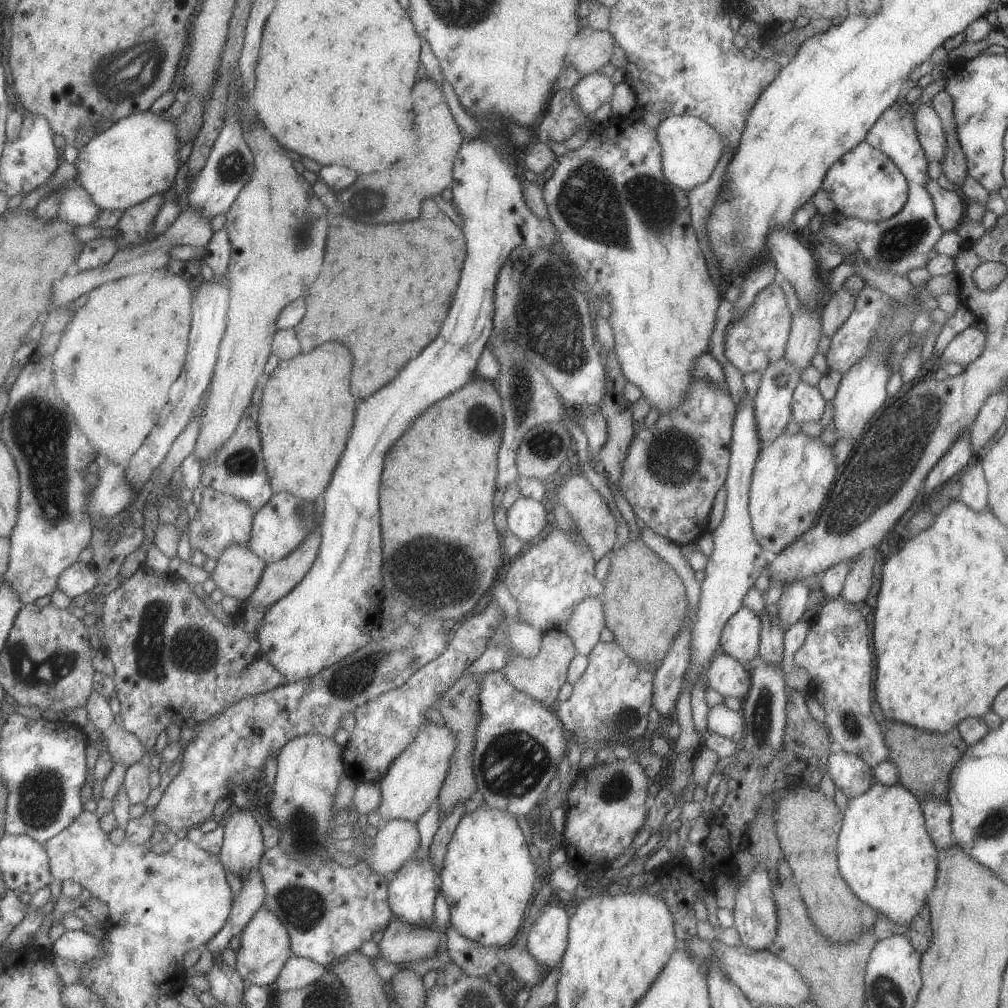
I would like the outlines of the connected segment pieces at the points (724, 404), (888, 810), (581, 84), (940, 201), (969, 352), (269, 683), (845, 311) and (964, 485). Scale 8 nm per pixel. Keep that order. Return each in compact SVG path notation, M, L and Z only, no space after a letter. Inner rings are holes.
M693 379L688 394L674 409L664 415L659 415L655 424L649 427L644 427L642 425L636 427L623 461L620 484L617 486L618 489L621 490L621 494L623 494L629 506L632 508L634 516L639 518L639 520L642 520L645 526L649 527L655 534L667 538L667 540L681 546L690 542L695 542L695 540L707 530L707 514L709 514L711 502L713 502L715 493L719 490L719 487L724 484L724 480L726 479L726 472L730 459L732 424L734 423L735 411L736 406L733 399L730 397L728 390L724 391L715 385L703 382L702 380Z
M873 782L863 794L847 800L836 838L836 863L847 886L863 904L884 914L898 925L909 924L925 906L927 892L935 884L938 852L925 828L924 814L917 797L899 782L883 786Z
M595 71L583 75L571 90L579 108L590 116L602 104L609 104L613 86L606 74Z
M930 178L926 183L926 191L934 204L935 216L943 232L956 232L963 218L963 197L955 190L946 191L940 188L935 179Z
M969 325L956 334L940 354L940 361L966 365L975 360L984 349L985 333Z
M141 564L137 567L136 571L126 578L122 584L119 584L114 590L110 591L106 596L103 597L102 604L102 622L100 626L103 628L103 634L100 636L101 643L105 645L104 652L109 657L110 662L114 666L114 675L112 676L112 681L114 682L114 687L117 690L117 699L120 704L120 715L122 720L122 727L135 737L139 739L143 748L150 752L153 748L157 736L161 736L161 732L165 732L167 726L177 726L177 728L184 728L184 722L187 727L196 726L201 720L206 720L212 717L215 713L218 713L222 708L228 707L233 701L238 701L243 699L247 695L258 695L267 692L269 689L275 688L281 684L285 684L283 676L273 668L267 662L264 654L261 652L259 643L257 639L254 639L251 635L248 635L241 627L237 626L235 623L223 624L219 621L213 613L207 608L201 599L193 591L191 587L179 577L175 578L173 573L154 571L151 567ZM183 696L185 696L185 702L187 702L187 719L183 721Z
M844 286L831 293L820 312L820 331L823 335L832 337L836 333L853 310L856 297L855 292L848 291Z
M979 462L973 468L969 468L967 472L965 471L965 474L958 480L961 485L959 501L977 512L989 510L988 486Z

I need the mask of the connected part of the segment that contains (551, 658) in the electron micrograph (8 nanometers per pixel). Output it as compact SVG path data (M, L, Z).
M558 628L545 631L540 638L540 649L537 656L523 658L517 654L506 654L505 666L501 669L505 678L518 690L526 692L533 701L537 701L543 708L551 708L551 704L565 682L565 674L569 662L576 655L574 644L564 632Z

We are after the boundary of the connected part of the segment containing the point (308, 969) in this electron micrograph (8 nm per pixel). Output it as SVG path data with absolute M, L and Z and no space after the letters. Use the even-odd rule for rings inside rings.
M292 954L283 963L272 987L278 991L300 989L315 982L326 969L314 960Z

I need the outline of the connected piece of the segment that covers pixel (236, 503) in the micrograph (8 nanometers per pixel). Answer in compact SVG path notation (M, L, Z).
M204 486L200 494L200 506L194 519L188 524L187 535L191 549L200 550L206 557L216 560L229 544L247 545L254 515L252 508L242 500L217 492L211 487Z

